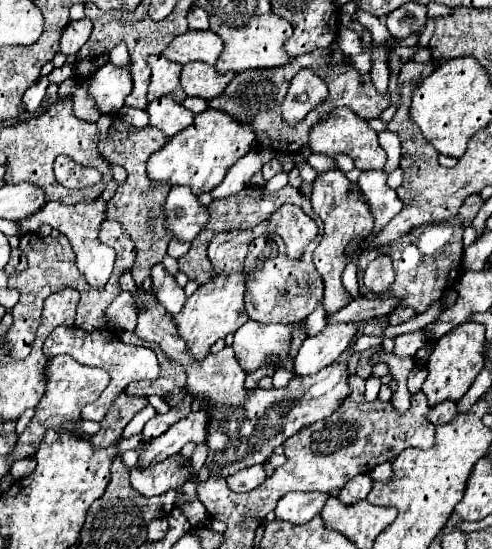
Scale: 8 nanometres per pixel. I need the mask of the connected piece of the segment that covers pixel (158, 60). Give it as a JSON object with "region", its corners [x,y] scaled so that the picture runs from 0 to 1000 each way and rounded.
{"region":[[[305,102],[301,109],[305,128],[309,128],[309,149],[301,160],[301,182],[309,186],[313,179],[325,175],[346,175],[358,186],[374,186],[378,171],[366,157],[366,131],[370,120],[358,113],[337,109],[333,102]]]}

